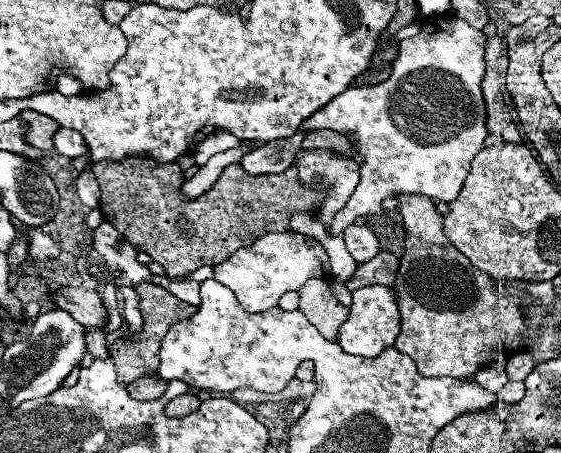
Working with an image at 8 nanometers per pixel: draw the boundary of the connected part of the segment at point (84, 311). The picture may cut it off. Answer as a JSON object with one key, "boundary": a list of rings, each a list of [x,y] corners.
{"boundary":[[[92,278],[90,282],[84,282],[80,288],[64,286],[62,294],[56,292],[52,298],[56,300],[56,306],[70,310],[70,314],[74,314],[74,318],[82,322],[82,326],[104,330],[108,326],[108,312],[102,304],[96,286],[98,284]]]}

